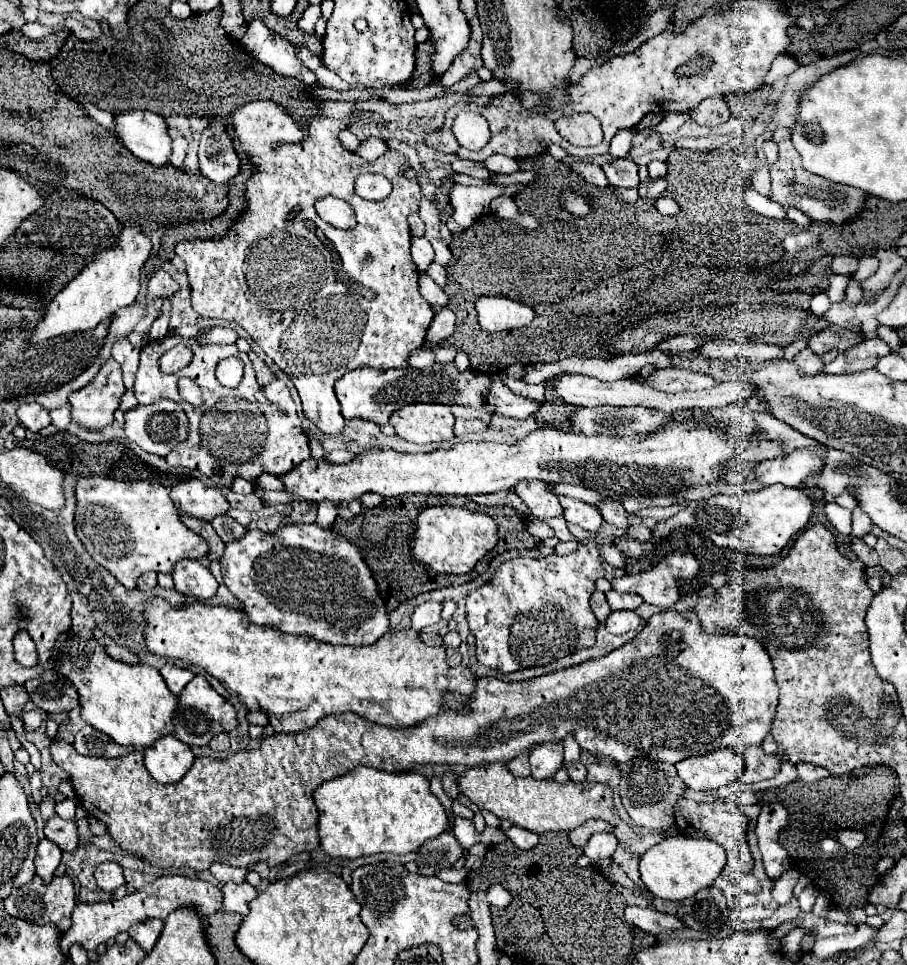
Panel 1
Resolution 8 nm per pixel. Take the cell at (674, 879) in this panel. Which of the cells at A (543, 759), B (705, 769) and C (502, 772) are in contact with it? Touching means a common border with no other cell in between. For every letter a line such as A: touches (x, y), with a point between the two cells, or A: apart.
A: apart
B: apart
C: touches (659, 842)

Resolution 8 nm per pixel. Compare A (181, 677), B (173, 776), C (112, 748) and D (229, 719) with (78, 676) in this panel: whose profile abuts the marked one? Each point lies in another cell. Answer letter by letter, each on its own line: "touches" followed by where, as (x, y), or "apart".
A: touches (167, 684)
B: touches (157, 738)
C: touches (110, 737)
D: touches (174, 714)

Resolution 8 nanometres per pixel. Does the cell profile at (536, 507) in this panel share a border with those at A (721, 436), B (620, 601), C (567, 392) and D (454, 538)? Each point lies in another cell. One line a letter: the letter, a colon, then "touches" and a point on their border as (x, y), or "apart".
A: touches (530, 479)
B: apart
C: apart
D: apart

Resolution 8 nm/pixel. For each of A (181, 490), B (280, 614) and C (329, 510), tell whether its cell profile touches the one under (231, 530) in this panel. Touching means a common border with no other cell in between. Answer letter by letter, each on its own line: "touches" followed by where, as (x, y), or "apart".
A: touches (218, 516)
B: touches (236, 539)
C: apart

